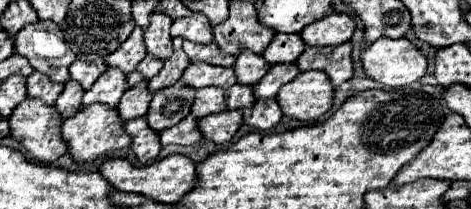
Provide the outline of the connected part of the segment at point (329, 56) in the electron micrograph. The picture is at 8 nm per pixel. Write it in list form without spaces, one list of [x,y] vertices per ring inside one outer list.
[[[350,41],[334,47],[306,47],[298,57],[296,65],[300,71],[310,71],[310,69],[324,71],[330,77],[332,85],[338,87],[352,77],[350,53],[352,53]]]

